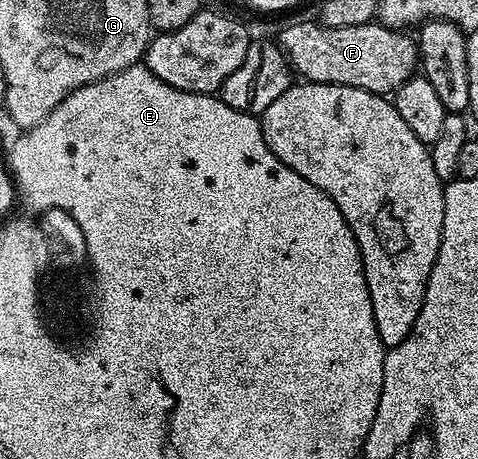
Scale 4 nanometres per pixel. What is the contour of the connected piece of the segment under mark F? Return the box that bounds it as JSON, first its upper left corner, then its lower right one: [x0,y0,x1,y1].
[277,22,419,96]

